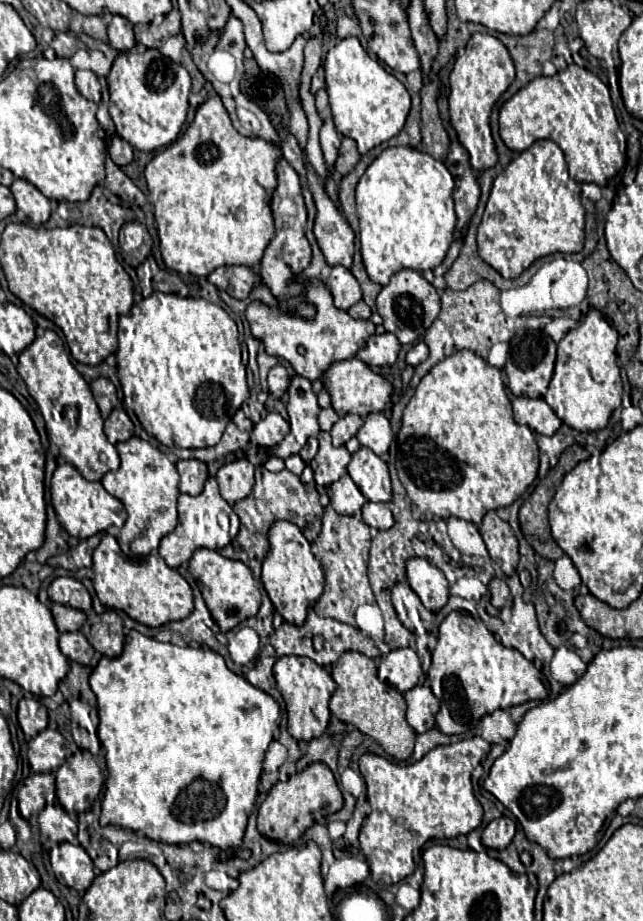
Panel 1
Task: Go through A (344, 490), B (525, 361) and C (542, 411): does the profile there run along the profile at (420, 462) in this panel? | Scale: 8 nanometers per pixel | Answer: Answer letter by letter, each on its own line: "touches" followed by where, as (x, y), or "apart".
A: apart
B: touches (504, 380)
C: touches (517, 421)

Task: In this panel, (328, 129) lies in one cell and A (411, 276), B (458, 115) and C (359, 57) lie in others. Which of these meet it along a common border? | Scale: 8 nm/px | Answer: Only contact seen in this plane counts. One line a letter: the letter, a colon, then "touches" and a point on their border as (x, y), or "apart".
A: apart
B: apart
C: touches (334, 124)

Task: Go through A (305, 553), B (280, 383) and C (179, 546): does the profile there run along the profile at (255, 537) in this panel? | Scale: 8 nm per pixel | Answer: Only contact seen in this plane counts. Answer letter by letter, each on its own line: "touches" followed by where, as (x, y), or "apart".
A: touches (288, 521)
B: apart
C: touches (239, 523)

